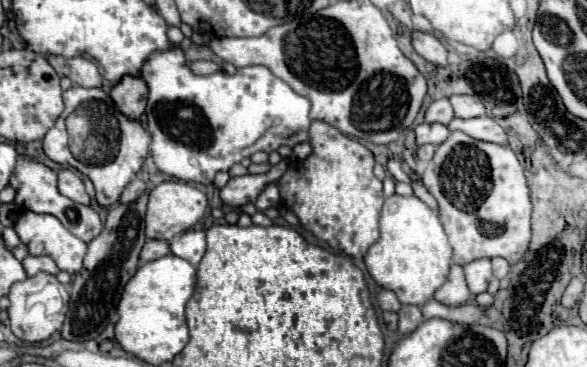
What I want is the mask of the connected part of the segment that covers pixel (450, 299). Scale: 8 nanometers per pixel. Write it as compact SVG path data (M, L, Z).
M453 264L447 282L435 292L435 300L441 304L447 304L447 306L461 306L469 300L469 296L471 296L471 292L467 288L463 268Z

